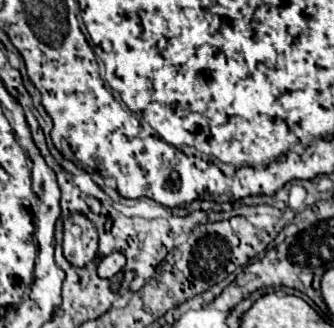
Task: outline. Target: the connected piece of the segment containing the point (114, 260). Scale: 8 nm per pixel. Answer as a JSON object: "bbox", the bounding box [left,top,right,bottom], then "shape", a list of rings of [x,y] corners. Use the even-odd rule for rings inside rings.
{"bbox":[98,252,126,278],"shape":[[[112,252],[110,256],[102,258],[98,264],[98,276],[100,278],[112,278],[114,274],[118,274],[126,264],[126,258],[120,252]]]}

